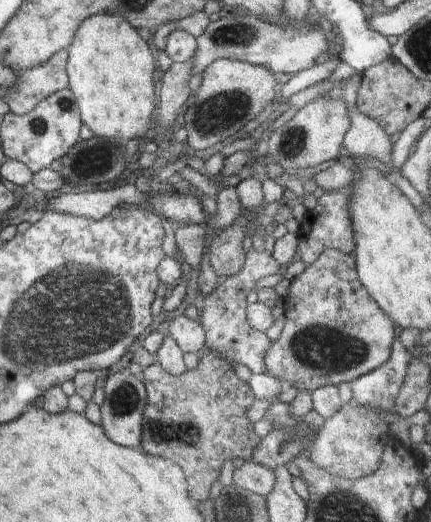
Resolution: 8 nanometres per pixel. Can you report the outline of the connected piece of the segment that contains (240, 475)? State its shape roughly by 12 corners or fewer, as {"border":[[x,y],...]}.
{"border":[[237,463],[233,485],[267,499],[276,472],[267,464]]}

